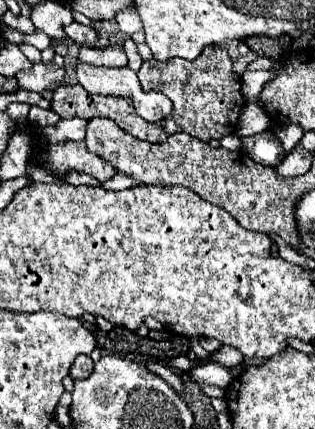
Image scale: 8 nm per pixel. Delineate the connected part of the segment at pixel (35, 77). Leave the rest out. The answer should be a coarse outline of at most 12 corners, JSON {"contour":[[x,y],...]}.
{"contour":[[38,62],[16,74],[20,88],[44,92],[62,82],[64,68]]}

